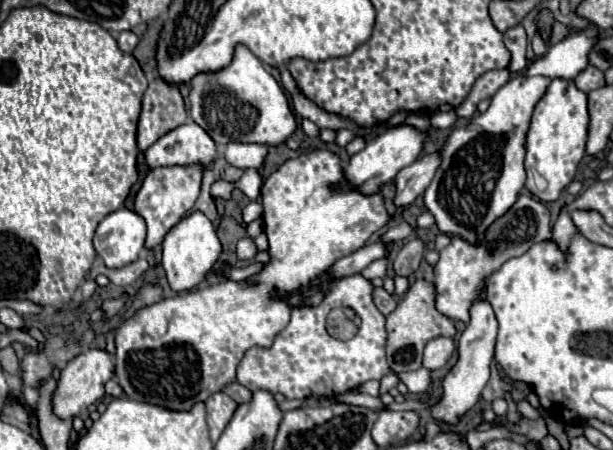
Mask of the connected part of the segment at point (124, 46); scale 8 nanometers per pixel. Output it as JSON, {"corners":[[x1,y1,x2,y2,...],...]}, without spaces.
{"corners":[[125,30,125,32,121,32,121,34,117,36,117,42,119,42,119,48,121,48,123,52,131,54,131,52,133,52,133,48,137,46,139,38,137,38,131,30]]}

